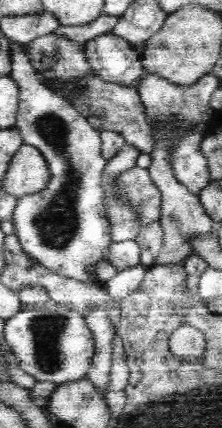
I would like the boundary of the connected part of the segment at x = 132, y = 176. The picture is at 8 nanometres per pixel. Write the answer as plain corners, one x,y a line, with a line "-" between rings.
135,166
121,173
116,181
124,187
124,193
128,195
133,208
137,210
138,218
141,219
141,227
160,220
161,193
160,189
154,185
148,169

